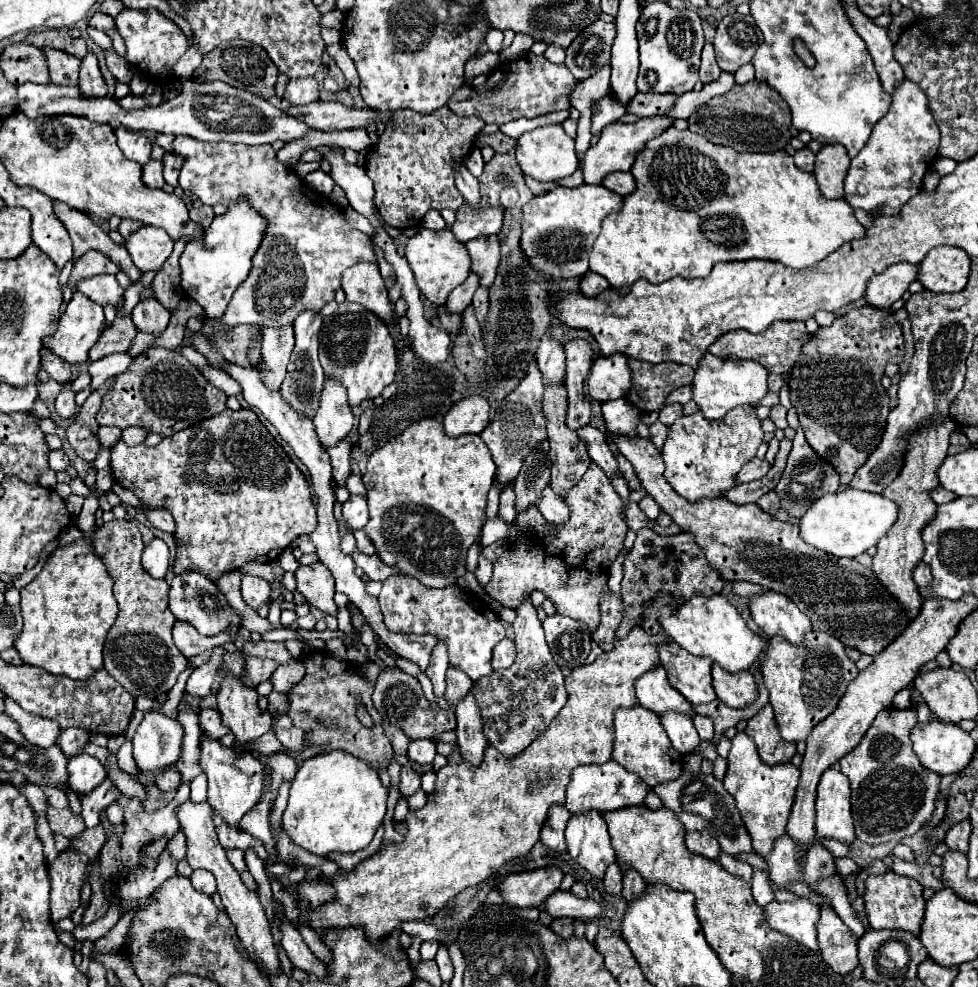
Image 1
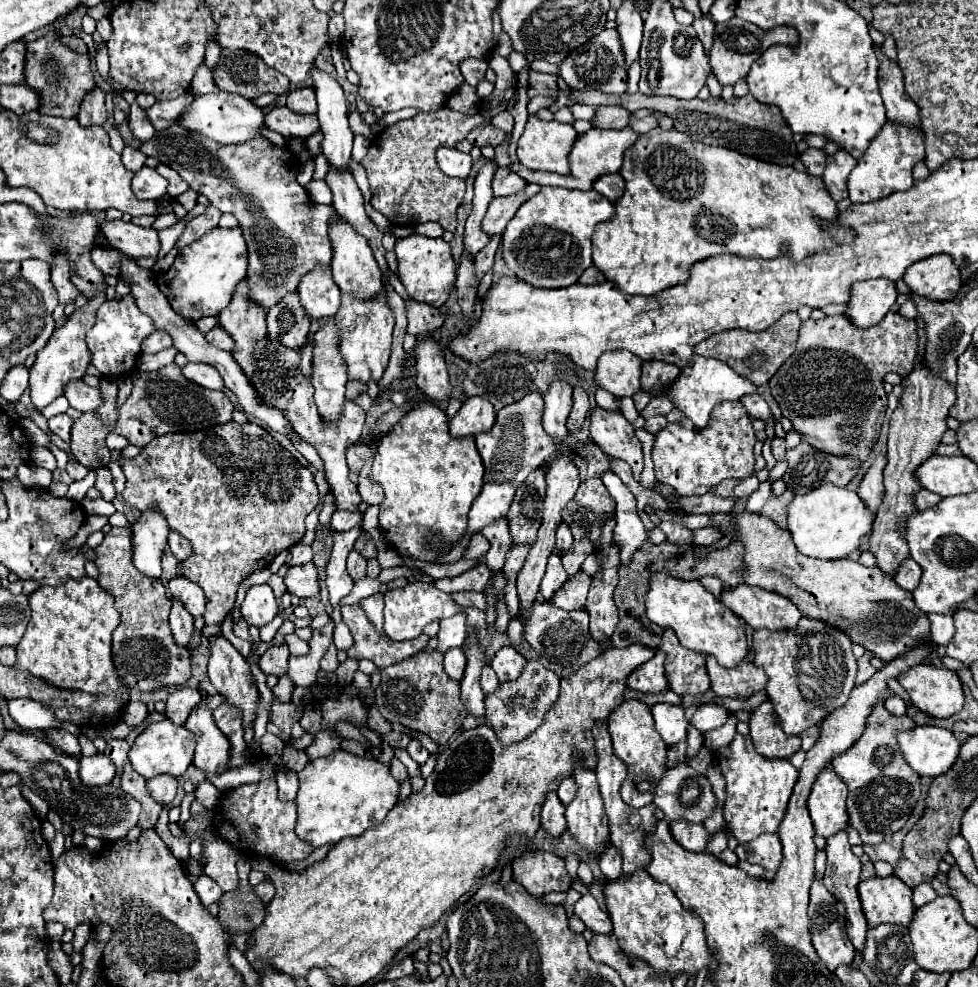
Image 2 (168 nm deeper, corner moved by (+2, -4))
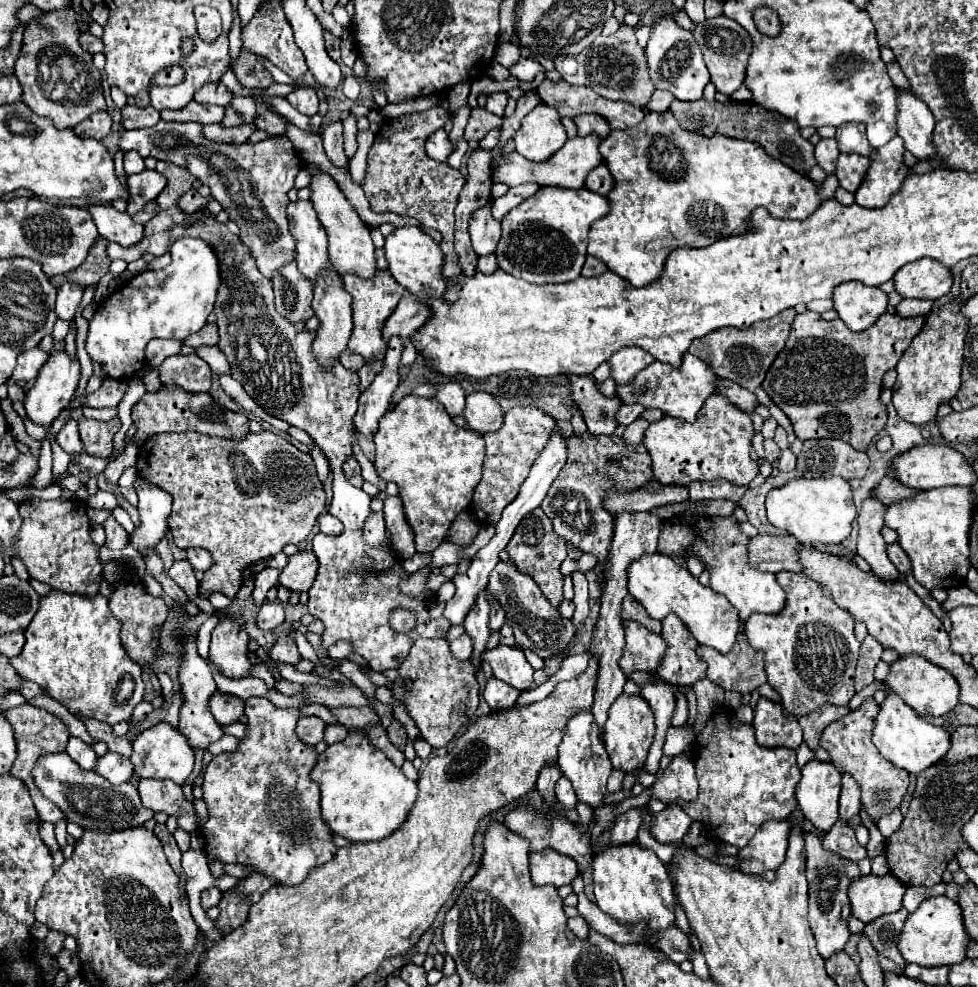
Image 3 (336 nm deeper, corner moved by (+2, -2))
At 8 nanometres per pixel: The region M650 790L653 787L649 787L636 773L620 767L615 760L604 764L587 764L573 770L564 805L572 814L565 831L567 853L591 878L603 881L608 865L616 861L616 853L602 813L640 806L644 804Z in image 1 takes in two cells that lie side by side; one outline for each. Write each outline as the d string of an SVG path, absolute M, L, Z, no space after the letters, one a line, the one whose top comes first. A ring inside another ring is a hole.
M609 760L604 764L587 764L573 770L564 807L571 814L590 812L595 809L600 813L606 813L644 804L650 790L653 790L653 787L649 787L636 773L620 767L615 760Z
M595 809L572 814L565 839L568 855L591 878L603 881L608 865L616 861L616 853L602 813Z

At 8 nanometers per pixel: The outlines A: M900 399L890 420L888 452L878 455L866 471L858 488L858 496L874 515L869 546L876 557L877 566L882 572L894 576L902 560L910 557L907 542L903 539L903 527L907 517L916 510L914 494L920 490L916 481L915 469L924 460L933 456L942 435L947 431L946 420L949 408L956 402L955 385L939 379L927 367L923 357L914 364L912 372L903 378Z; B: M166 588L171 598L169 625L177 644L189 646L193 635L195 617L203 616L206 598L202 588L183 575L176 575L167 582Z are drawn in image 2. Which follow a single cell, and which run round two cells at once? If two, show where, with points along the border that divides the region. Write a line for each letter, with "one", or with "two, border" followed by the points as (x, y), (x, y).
A: two, border (886, 455), (886, 463), (882, 471), (884, 494), (874, 515)
B: two, border (171, 599), (179, 599), (185, 609), (194, 617)

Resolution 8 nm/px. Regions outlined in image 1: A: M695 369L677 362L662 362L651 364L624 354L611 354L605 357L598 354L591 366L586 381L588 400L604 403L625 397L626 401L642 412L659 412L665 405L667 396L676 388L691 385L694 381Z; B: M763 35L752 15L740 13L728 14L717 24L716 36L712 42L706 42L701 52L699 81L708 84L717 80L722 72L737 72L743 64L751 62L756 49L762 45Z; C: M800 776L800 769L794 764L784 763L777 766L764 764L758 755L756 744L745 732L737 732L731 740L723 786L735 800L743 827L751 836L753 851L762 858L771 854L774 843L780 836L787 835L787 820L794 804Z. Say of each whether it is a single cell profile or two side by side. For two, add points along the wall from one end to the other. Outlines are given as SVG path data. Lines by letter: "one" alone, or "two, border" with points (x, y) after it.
A: two, border (629, 357), (627, 365), (631, 373), (631, 379), (629, 387), (624, 394), (625, 396)
B: two, border (712, 42), (716, 63), (723, 71)
C: one

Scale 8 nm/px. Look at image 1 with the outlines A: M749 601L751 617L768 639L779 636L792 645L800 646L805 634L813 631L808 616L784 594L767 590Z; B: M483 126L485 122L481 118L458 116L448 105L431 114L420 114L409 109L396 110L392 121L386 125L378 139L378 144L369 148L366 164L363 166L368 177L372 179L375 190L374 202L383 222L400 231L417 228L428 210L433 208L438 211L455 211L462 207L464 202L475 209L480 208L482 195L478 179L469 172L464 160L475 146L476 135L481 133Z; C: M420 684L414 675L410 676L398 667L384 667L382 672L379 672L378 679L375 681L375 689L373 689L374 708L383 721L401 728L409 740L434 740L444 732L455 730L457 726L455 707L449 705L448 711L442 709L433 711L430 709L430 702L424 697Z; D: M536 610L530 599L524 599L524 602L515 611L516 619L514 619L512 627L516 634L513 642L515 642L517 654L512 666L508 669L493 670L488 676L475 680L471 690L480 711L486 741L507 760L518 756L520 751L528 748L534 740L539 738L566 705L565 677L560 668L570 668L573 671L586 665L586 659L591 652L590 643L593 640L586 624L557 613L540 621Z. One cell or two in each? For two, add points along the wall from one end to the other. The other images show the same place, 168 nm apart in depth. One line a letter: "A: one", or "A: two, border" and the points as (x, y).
A: one
B: two, border (463, 161), (458, 160), (453, 169), (455, 172), (455, 188), (464, 201)
C: one
D: two, border (542, 621), (541, 626), (545, 641), (551, 651), (553, 660), (560, 667)

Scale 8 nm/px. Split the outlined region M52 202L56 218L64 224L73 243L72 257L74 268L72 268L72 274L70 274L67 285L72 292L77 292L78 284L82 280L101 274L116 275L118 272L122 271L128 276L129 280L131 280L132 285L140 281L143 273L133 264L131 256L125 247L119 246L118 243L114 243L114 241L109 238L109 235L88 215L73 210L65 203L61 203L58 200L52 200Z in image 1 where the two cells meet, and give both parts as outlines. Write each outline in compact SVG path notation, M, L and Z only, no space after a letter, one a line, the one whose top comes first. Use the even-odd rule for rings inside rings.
M52 200L56 218L64 224L73 243L73 263L88 251L99 251L117 264L135 285L142 278L142 271L136 268L125 247L119 246L88 215L73 210L65 203Z
M88 251L73 264L67 286L74 293L82 280L101 274L116 275L121 271L117 264L112 263L108 256L99 251Z

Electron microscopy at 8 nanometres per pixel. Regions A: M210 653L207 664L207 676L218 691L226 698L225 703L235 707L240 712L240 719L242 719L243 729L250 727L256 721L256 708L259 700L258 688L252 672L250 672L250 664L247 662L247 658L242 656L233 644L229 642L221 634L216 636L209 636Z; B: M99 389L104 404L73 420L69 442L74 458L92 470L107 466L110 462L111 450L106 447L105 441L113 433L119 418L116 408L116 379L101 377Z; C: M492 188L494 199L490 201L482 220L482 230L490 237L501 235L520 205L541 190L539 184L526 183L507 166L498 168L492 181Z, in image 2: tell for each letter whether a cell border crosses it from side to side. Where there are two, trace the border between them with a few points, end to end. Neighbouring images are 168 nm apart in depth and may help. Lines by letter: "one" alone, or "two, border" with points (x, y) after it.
A: one
B: one
C: two, border (527, 183), (515, 194), (494, 197)

